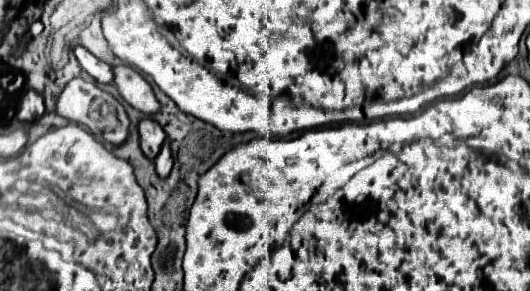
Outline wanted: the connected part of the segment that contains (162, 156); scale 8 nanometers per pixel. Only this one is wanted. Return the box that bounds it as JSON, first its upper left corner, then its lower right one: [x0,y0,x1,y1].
[155,141,173,177]

